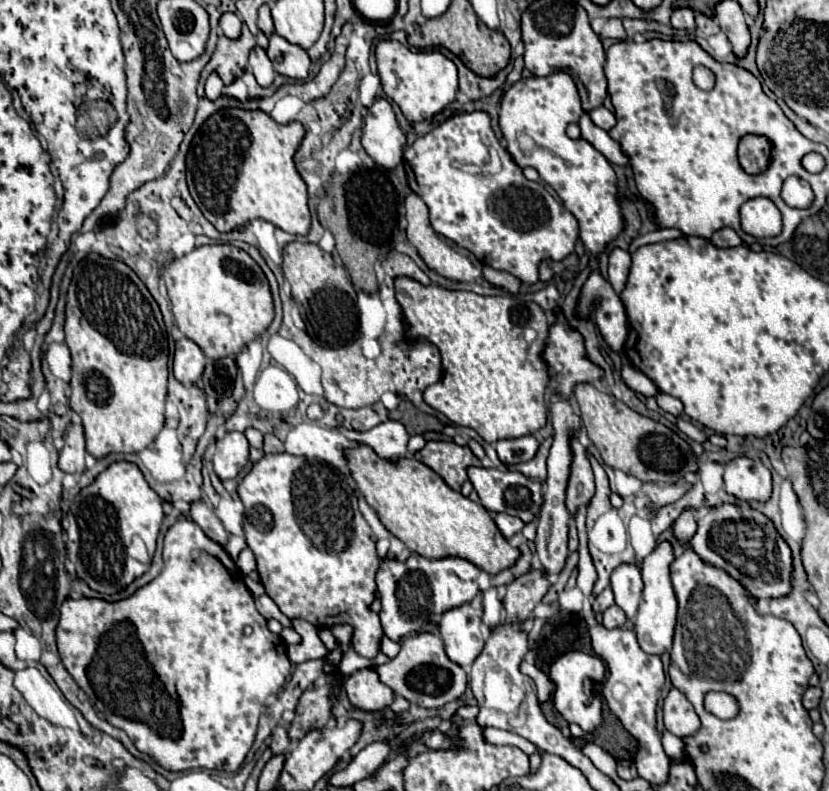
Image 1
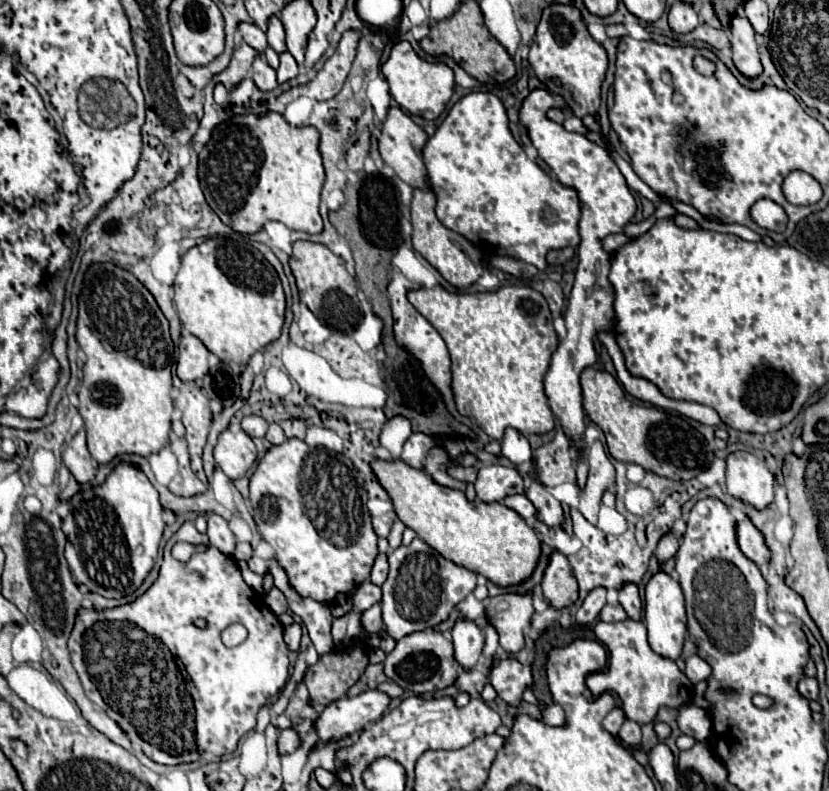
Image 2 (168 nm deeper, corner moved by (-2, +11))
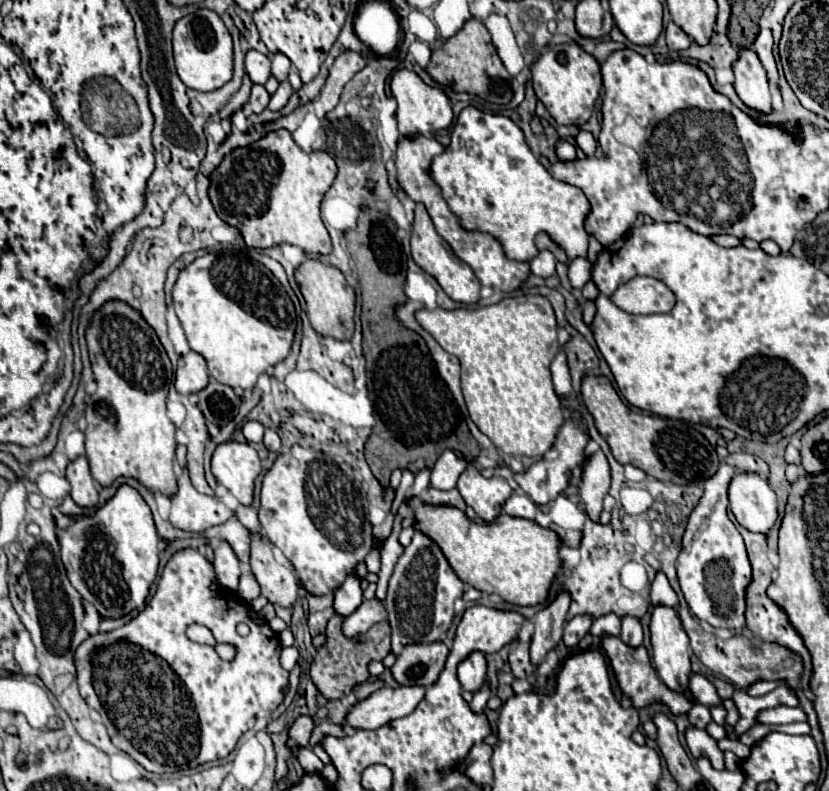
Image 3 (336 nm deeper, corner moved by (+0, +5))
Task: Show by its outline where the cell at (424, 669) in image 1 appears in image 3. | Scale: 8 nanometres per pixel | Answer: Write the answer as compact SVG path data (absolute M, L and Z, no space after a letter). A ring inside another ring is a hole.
M442 641L412 643L402 649L390 671L398 685L430 687L442 673L446 657L448 647Z

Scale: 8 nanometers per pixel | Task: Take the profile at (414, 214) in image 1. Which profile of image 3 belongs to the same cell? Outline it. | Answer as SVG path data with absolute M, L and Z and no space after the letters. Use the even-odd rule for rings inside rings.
M422 203L416 205L414 209L414 229L412 229L412 259L416 261L416 265L420 265L426 273L430 273L432 277L436 277L436 281L440 283L440 287L444 289L444 293L458 301L458 303L476 303L480 299L480 281L474 275L474 271L470 267L456 257L450 246L436 233L430 215L426 213L426 207Z

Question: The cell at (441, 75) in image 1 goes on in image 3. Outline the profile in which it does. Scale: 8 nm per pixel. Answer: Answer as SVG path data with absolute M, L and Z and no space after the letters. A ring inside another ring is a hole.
M410 69L394 71L394 75L390 79L390 89L392 89L392 95L398 103L396 117L398 117L400 135L410 137L414 133L432 133L432 131L446 129L452 123L454 113L452 113L446 93L440 87L426 85L414 71L410 71Z

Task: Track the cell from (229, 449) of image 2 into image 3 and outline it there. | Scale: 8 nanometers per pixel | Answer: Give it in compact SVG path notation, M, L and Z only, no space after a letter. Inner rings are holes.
M220 443L212 455L212 473L242 505L252 503L254 479L260 473L260 457L248 443Z

